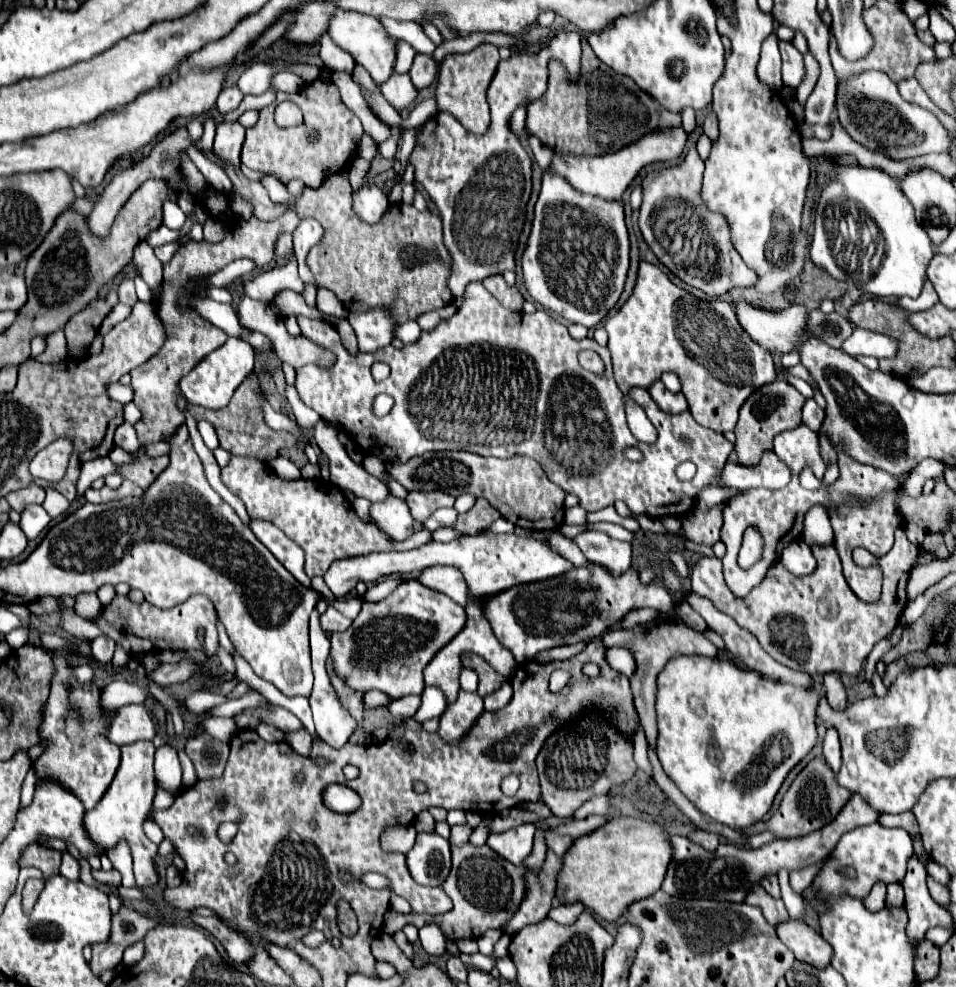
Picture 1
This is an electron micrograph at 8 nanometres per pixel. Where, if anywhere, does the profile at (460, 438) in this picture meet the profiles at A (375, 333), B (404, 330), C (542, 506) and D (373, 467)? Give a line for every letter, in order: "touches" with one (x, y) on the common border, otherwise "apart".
A: touches (375, 350)
B: touches (414, 341)
C: touches (487, 456)
D: touches (376, 457)

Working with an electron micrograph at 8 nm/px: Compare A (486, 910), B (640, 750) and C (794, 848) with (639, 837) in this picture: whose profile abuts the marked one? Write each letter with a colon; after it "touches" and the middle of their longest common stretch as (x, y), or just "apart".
A: touches (592, 831)
B: apart
C: touches (670, 862)

